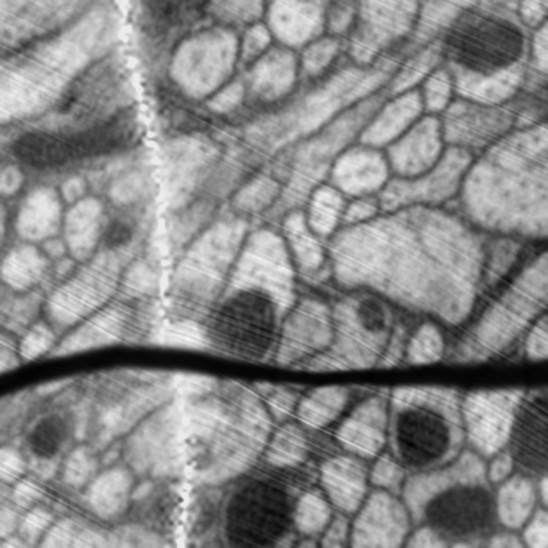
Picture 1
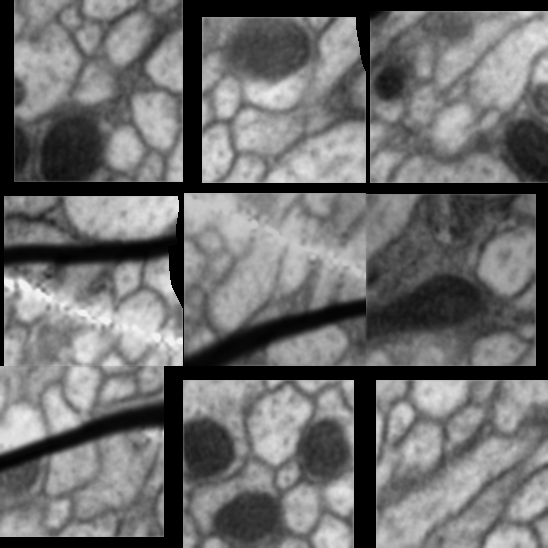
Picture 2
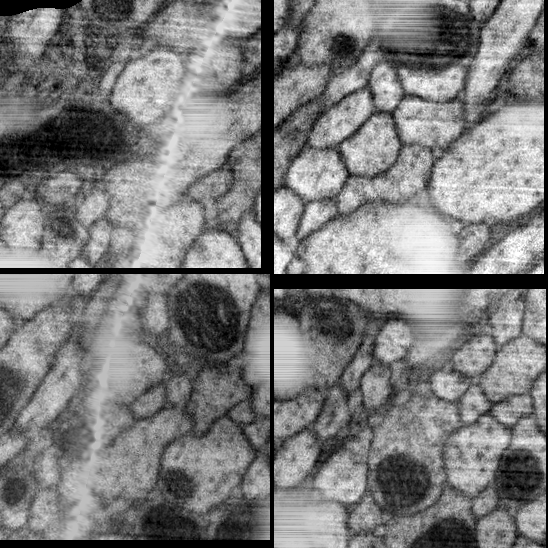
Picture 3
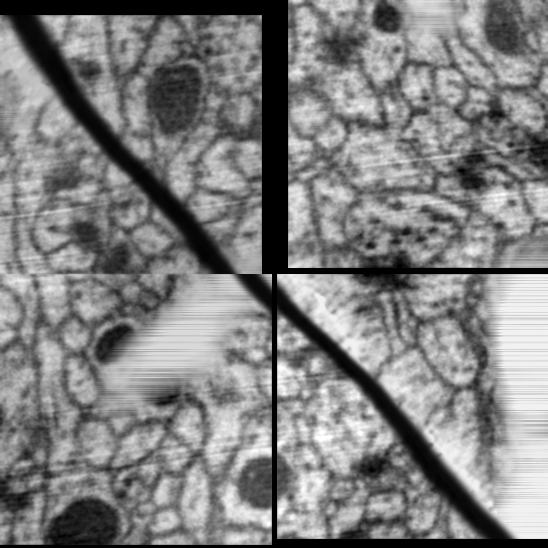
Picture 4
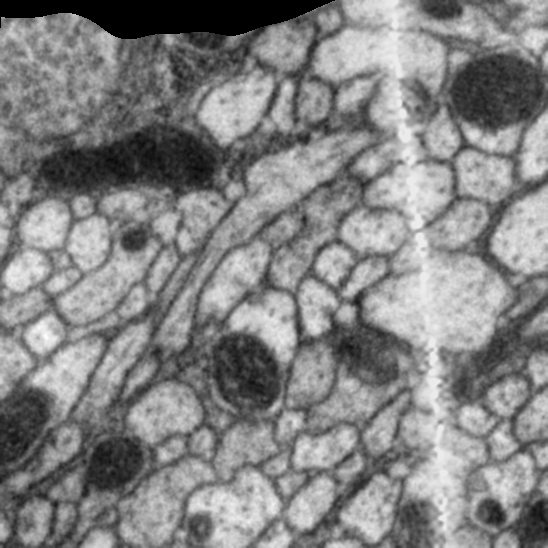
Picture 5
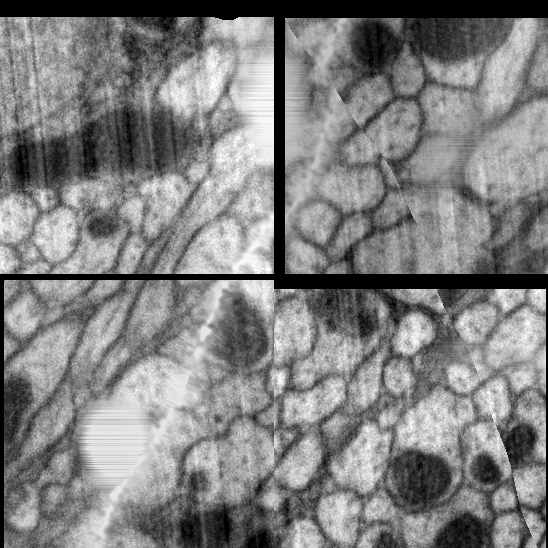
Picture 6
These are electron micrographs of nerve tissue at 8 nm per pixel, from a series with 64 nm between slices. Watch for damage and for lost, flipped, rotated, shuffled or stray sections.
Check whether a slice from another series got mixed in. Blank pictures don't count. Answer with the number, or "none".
4

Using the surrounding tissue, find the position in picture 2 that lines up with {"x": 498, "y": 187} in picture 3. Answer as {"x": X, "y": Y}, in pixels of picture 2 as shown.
{"x": 133, "y": 202}

